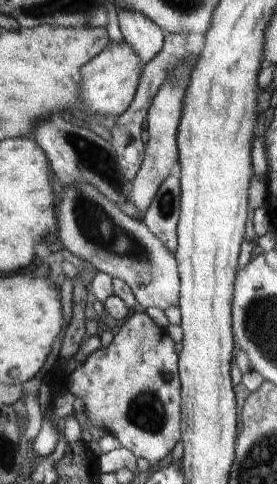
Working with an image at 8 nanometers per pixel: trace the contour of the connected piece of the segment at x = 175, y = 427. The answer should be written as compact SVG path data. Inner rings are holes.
M145 313L130 314L126 322L115 334L112 342L106 348L98 349L93 352L84 363L82 363L71 375L69 375L69 391L74 394L75 398L80 398L83 404L84 414L87 414L88 420L96 428L103 428L106 432L114 435L121 446L129 449L136 458L146 458L151 464L160 462L164 456L168 456L176 443L181 440L181 382L179 379L179 355L174 349L175 342L172 337Z

